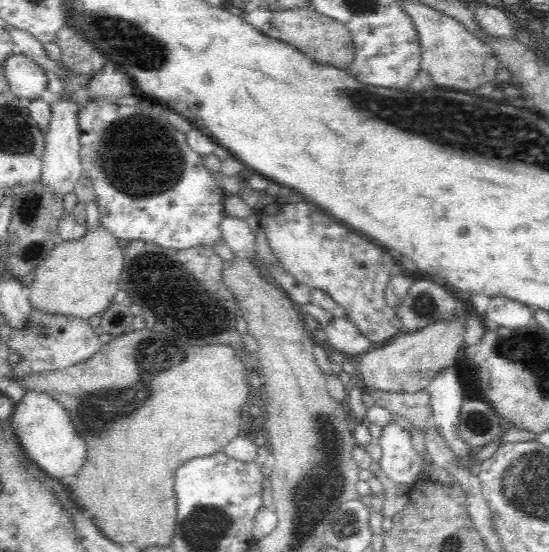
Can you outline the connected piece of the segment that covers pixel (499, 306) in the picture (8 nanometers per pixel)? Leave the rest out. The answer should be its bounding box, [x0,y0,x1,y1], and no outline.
[486,296,533,328]

